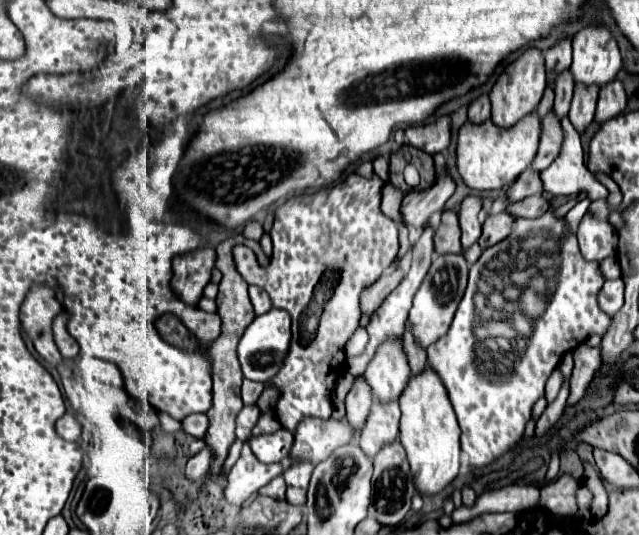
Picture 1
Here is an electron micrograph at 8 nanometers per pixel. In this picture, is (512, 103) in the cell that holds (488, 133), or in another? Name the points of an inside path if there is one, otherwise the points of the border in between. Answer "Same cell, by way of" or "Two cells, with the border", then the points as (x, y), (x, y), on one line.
Two cells, with the border (492, 118), (498, 128), (512, 128), (513, 125), (517, 124), (517, 121), (522, 120), (524, 116), (528, 116), (529, 113), (537, 110)

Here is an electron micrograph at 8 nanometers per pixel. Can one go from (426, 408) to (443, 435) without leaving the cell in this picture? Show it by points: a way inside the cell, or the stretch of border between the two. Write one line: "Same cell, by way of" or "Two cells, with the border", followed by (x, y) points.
Same cell, by way of (434, 423)

